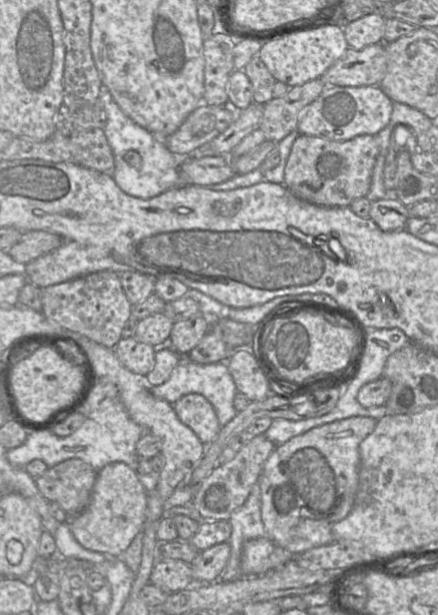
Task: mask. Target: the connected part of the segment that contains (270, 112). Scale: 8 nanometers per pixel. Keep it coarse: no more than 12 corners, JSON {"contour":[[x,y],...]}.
{"contour":[[318,78],[265,103],[260,130],[279,142],[327,86]]}

